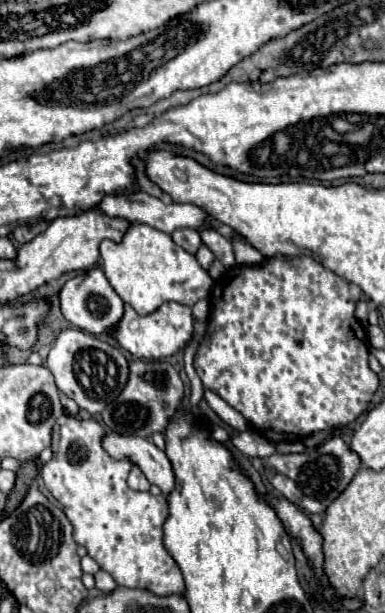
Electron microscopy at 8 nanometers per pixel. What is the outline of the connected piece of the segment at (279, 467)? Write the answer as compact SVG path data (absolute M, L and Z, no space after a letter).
M331 437L321 447L307 453L279 455L273 453L265 459L265 473L269 483L291 503L299 505L307 513L325 513L325 509L335 501L345 487L351 483L353 475L361 467L359 455L351 453L351 447L341 437Z

